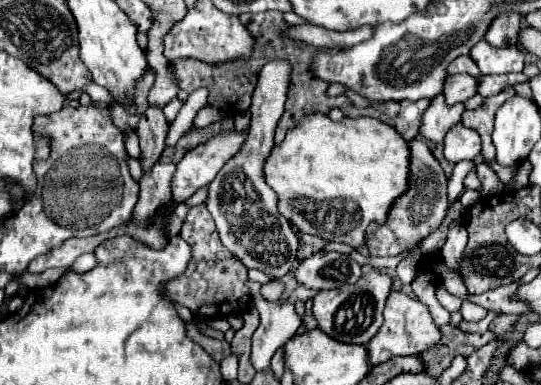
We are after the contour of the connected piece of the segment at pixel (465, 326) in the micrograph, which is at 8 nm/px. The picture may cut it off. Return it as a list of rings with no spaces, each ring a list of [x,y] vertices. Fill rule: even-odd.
[[[489,311],[487,316],[479,322],[466,322],[462,320],[459,324],[459,329],[466,333],[483,334],[488,330],[490,323],[497,315],[498,313]]]

